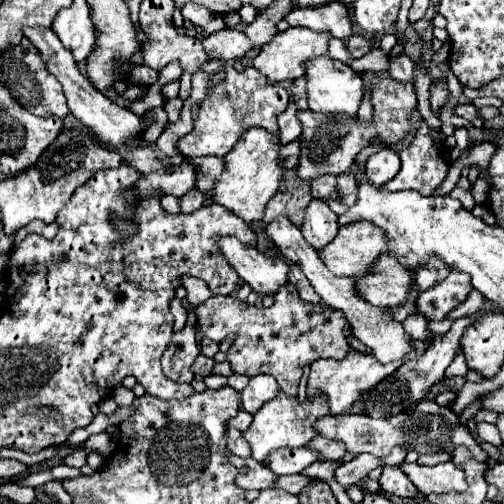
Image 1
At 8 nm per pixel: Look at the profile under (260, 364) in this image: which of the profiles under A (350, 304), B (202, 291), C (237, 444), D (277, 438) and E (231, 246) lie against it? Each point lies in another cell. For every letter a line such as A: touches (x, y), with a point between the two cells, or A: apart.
A: touches (343, 316)
B: touches (203, 301)
C: apart
D: touches (285, 393)
E: touches (279, 288)

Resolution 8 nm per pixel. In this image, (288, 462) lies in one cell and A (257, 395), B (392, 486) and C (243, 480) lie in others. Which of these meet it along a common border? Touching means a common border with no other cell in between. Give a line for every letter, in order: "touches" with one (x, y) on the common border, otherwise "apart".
A: apart
B: apart
C: touches (269, 469)

